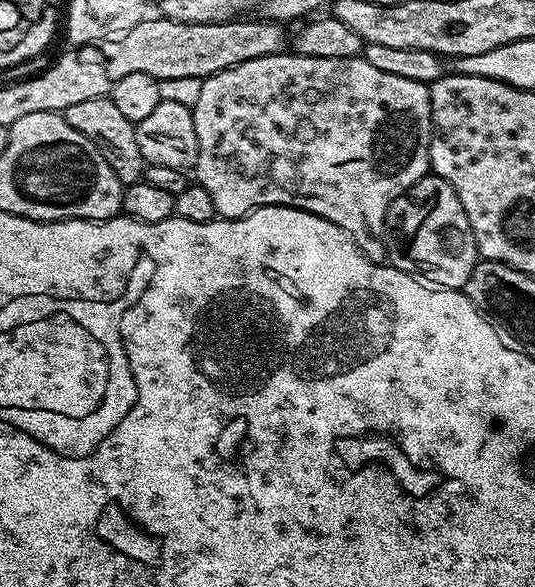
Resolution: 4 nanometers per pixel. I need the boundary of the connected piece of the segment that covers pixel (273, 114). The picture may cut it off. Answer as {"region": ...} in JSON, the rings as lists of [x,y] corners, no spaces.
{"region":[[[285,51],[266,55],[262,59],[250,59],[246,63],[238,63],[238,67],[230,67],[212,77],[205,77],[199,82],[200,90],[196,93],[196,105],[191,106],[194,119],[194,131],[198,135],[198,159],[194,166],[195,180],[214,199],[216,212],[221,218],[231,219],[236,213],[244,212],[249,205],[263,204],[270,201],[273,205],[310,211],[346,231],[353,243],[368,256],[371,261],[383,262],[386,257],[384,248],[384,220],[388,208],[418,179],[429,176],[428,148],[432,138],[432,108],[428,98],[428,85],[423,81],[402,79],[402,75],[386,75],[386,71],[378,71],[378,67],[370,67],[363,56],[350,59],[318,59],[303,57],[295,51]]]}

